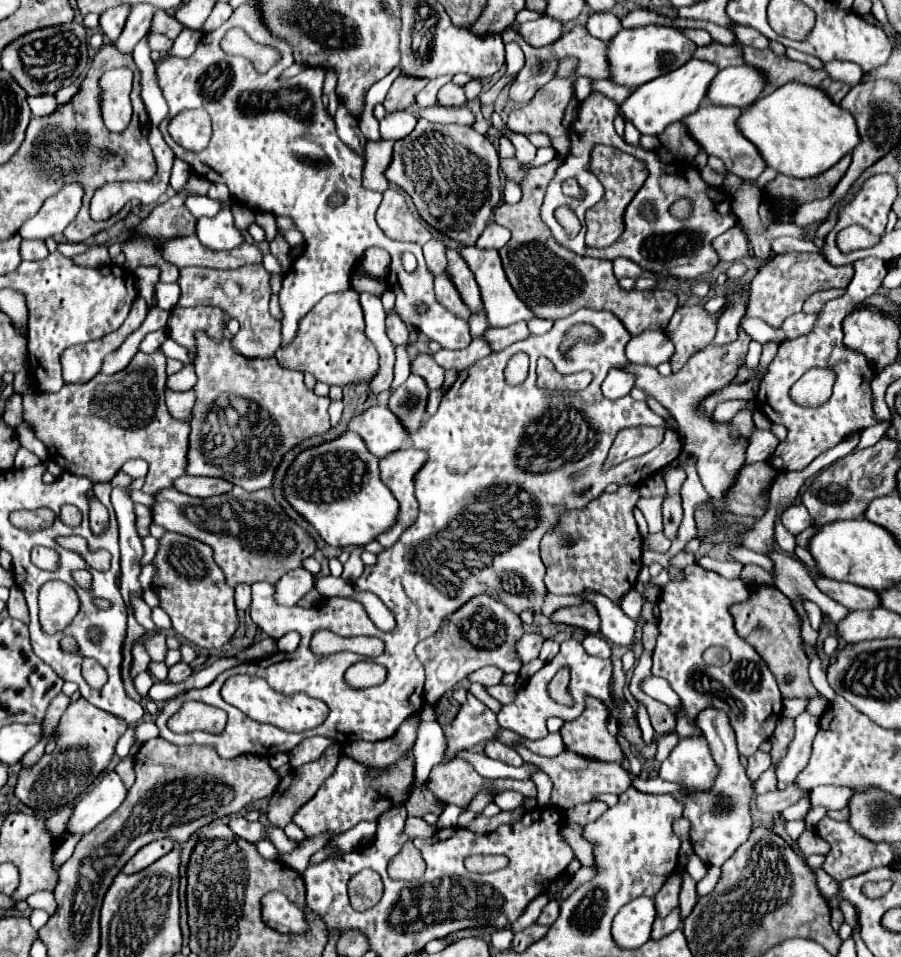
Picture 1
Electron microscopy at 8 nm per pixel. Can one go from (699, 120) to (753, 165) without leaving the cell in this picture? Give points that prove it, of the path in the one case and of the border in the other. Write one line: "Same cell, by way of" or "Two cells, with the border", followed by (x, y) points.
Same cell, by way of (728, 136)

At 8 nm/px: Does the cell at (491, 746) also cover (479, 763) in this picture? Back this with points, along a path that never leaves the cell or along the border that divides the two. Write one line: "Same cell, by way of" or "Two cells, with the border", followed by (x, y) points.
Two cells, with the border (481, 750), (485, 756), (513, 765), (517, 768), (523, 767), (524, 763)

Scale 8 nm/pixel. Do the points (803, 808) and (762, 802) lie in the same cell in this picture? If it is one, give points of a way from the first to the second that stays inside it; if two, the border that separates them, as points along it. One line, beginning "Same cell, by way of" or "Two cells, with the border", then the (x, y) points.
Two cells, with the border (781, 814), (786, 808), (797, 803), (803, 796)

